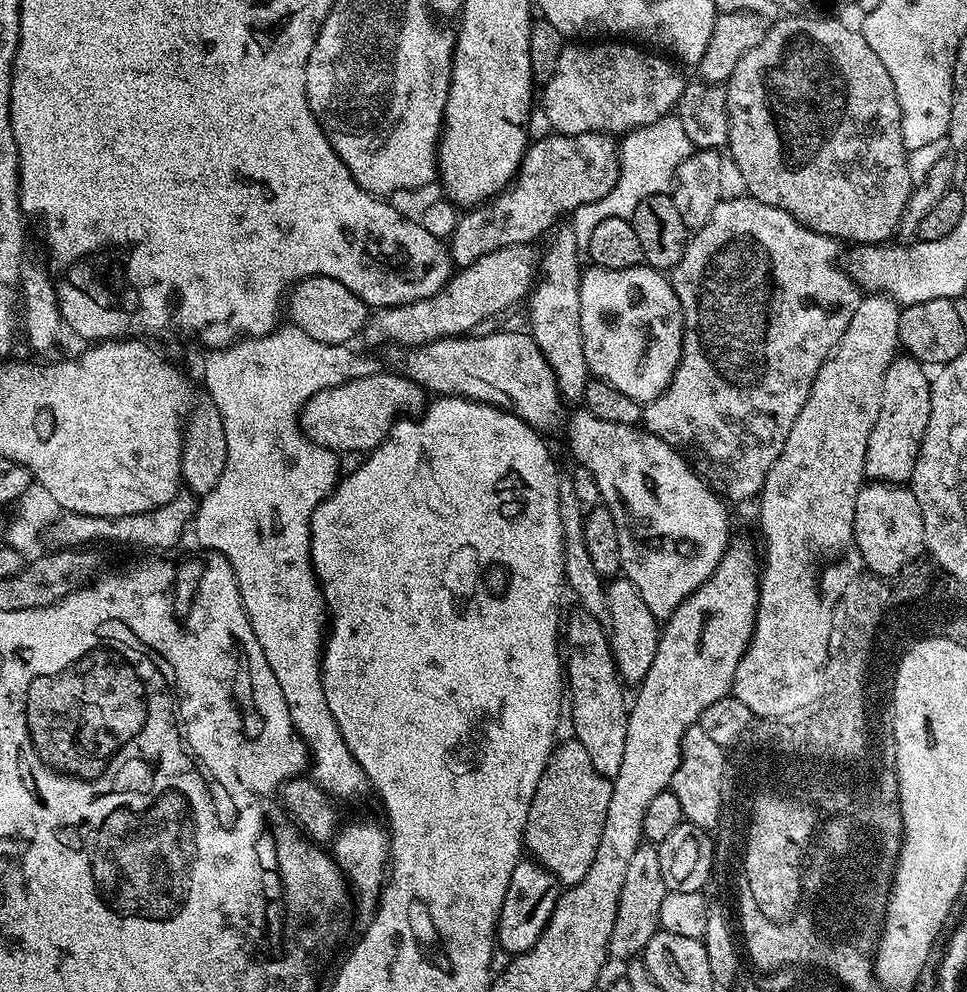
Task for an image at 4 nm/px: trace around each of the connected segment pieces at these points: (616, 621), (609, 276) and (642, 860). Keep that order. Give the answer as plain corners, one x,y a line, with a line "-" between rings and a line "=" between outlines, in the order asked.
623,576
613,579
605,589
608,604
608,626
610,629
609,640
616,662
617,672
621,679
630,684
639,684
644,680
652,662
657,654
660,622
646,606
638,588
=
588,266
580,277
580,325
589,373
637,402
660,397
686,347
682,306
663,271
647,266
610,270
=
647,842
641,843
630,858
626,879
622,881
622,894
618,898
614,930
610,930
608,939
609,957
616,959
617,956
624,962
643,953
651,936
660,928
659,910
668,892
668,887
662,882
662,866
658,863
656,848

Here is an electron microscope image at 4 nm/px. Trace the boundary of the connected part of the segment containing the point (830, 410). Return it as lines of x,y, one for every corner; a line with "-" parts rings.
868,294
861,299
858,310
854,310
854,318
850,318
850,326
846,326
846,334
834,346
834,350
826,358
826,362
818,370
818,374
812,383
810,398
806,398
806,406
802,406
802,414
794,418
794,426
790,426
790,438
786,438
786,446
782,446
782,454
770,466
770,470
764,479
764,488
758,497
761,514
758,521
760,536
764,539
764,552
762,548
762,567
760,570
760,597
758,598
758,610
756,611
756,626
752,631
752,640
743,658
738,662
738,670
734,674
731,695
737,696
745,706
755,708
757,716
761,713
769,715
786,714
794,712
803,704
808,704
817,694
817,689
822,683
820,676
821,660
824,660
825,641
828,639
829,609
837,593
843,587
851,571
856,570
857,557
853,551
856,545
854,538
854,502
858,502
858,494
865,483
864,463
866,462
866,442
870,442
870,430
874,430
874,422
878,422
880,413
880,390
884,387
886,370
892,365
900,348
900,335
898,334
898,318
901,305
897,304
890,296
883,294

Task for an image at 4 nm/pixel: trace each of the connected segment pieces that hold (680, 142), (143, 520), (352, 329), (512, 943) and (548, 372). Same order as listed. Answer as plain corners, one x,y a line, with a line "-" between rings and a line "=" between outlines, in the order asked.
674,114
664,116
653,124
633,129
623,140
618,148
620,177
614,190
610,190
606,198
598,198
598,202
586,202
586,206
578,206
578,210
570,213
570,227
574,230
581,262
588,260
590,234
594,234
598,222
606,218
631,218
634,210
638,210
638,202
642,202
642,198
661,195
673,183
676,167
694,151
690,138
686,138
686,130
682,130
682,122
=
179,493
175,499
166,506
158,507
153,511
143,512
136,515
124,515
122,518
104,519
94,518
90,515
74,515
72,513
63,515
60,521
62,535
58,540
66,548
76,548
98,542
112,542
114,544
130,544
144,548
158,548
164,550
176,545
186,526
191,525
196,510
195,497
189,493
=
306,276
291,289
286,300
286,312
292,315
291,323
301,328
310,338
323,344
348,344
365,331
370,315
369,305
362,302
342,282
325,276
=
522,858
510,874
510,886
506,886
506,898
502,898
500,918
494,933
495,943
507,954
519,954
530,950
550,922
560,898
561,885
541,864
531,858
=
527,331
524,332
492,332
489,336
465,334
443,340
432,340
419,348
405,351
403,375
429,390
437,397
461,396
464,400
477,400
480,404
489,404
495,408
503,408
522,418
529,426
541,434
548,434
551,428
560,424
560,404
562,397
560,387
556,385
556,375
550,362
542,354
538,342

